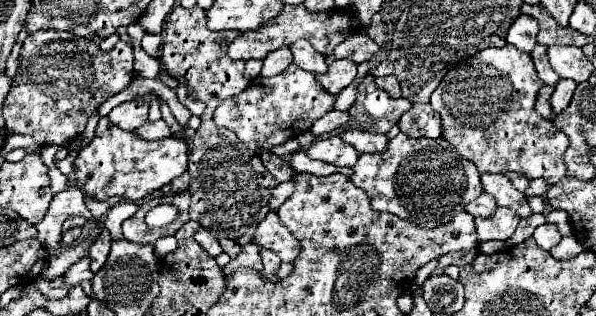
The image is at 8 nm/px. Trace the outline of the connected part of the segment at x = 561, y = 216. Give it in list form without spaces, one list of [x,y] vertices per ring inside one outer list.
[[[552,210],[547,216],[548,223],[556,224],[560,228],[562,236],[570,236],[572,234],[572,226],[570,226],[570,217],[564,210]]]

